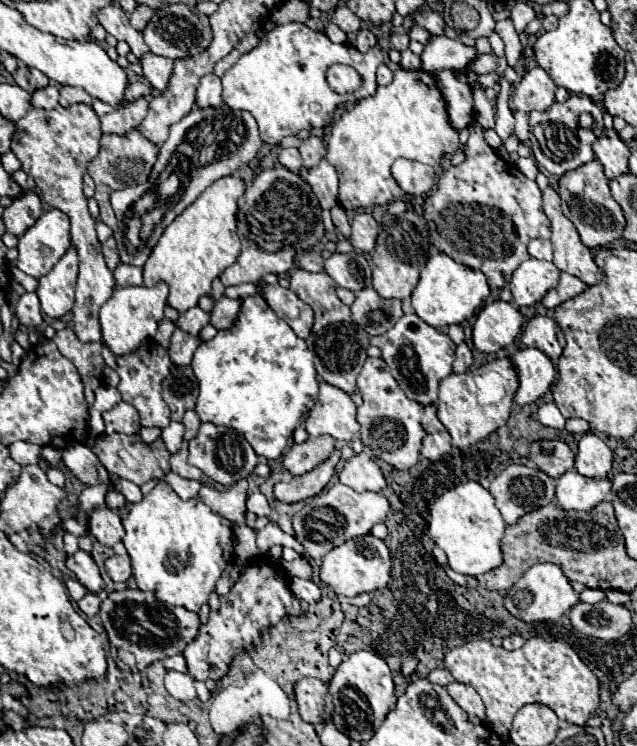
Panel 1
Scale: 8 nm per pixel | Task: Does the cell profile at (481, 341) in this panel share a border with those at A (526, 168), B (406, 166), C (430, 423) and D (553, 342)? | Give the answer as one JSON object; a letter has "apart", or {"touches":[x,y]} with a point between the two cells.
{"A":"apart","B":"apart","C":"apart","D":{"touches":[522,328]}}

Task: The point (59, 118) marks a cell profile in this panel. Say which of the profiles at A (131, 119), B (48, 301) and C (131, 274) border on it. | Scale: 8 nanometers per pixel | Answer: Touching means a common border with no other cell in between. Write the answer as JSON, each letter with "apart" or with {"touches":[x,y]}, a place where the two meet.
{"A":{"touches":[99,125]},"B":{"touches":[76,278]},"C":{"touches":[114,278]}}

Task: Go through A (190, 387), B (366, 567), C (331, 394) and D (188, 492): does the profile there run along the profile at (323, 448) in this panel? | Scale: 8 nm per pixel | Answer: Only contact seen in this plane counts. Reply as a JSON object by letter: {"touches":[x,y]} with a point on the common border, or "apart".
{"A":"apart","B":"apart","C":{"touches":[325,434]},"D":"apart"}

